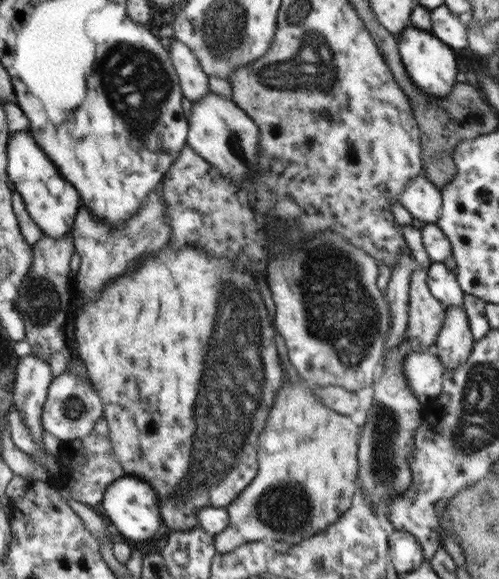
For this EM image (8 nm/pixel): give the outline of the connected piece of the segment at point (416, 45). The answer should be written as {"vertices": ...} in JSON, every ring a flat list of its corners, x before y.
{"vertices":[[413,25,407,26,400,33,398,52,411,81,415,83,415,87,421,89,421,93,425,93,431,101,445,99,447,93,453,91,453,87,457,85,455,76,458,70,457,64,455,64,457,63,455,51,435,37,432,32,420,30]]}

